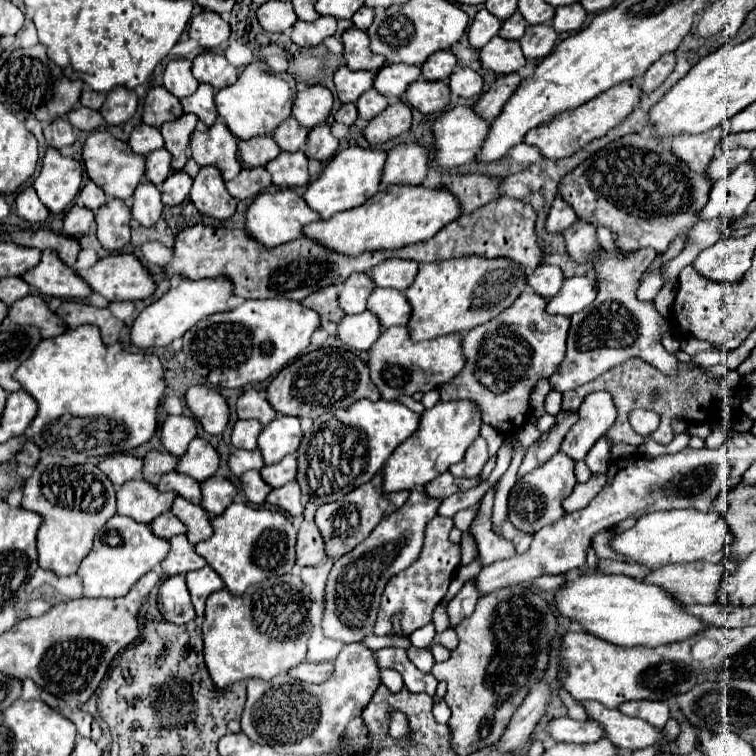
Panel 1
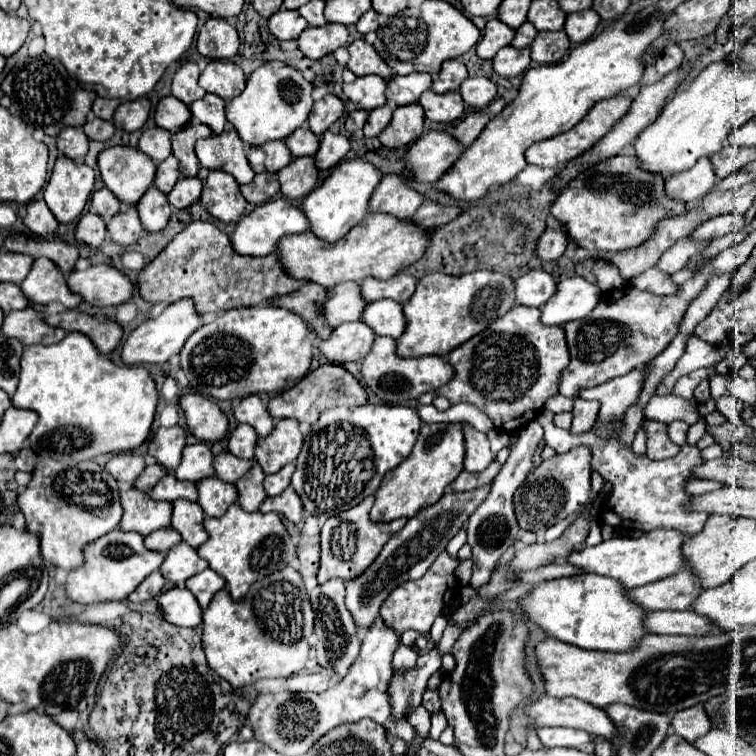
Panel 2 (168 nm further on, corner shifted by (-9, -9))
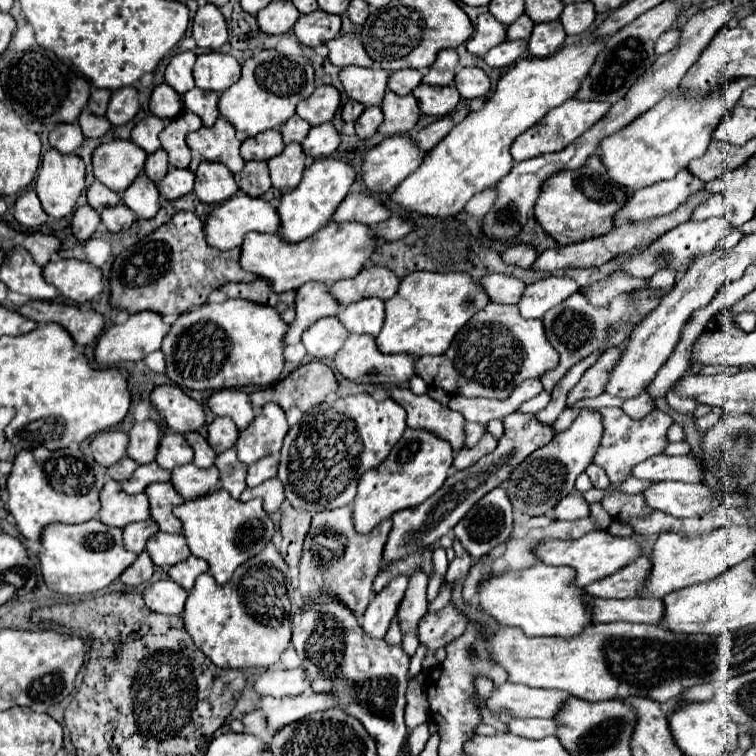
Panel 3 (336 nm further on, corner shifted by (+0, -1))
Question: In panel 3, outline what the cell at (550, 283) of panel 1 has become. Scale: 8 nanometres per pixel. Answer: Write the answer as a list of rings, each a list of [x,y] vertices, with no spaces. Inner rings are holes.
[[[492,273],[480,279],[480,285],[486,289],[490,301],[496,303],[518,303],[520,295],[526,289],[526,283],[504,273]]]

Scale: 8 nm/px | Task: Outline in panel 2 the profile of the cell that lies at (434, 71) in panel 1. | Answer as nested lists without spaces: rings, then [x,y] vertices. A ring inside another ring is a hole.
[[[451,59],[451,61],[445,61],[439,75],[435,77],[433,81],[433,91],[439,91],[439,93],[445,93],[445,91],[455,91],[459,89],[461,83],[465,81],[467,77],[467,67],[459,61],[459,59]]]

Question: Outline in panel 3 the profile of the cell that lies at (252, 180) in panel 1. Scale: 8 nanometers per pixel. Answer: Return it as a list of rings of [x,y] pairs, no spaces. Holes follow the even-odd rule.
[[[248,161],[246,167],[234,175],[240,191],[252,195],[252,197],[262,197],[270,187],[270,173],[268,165],[262,161]]]

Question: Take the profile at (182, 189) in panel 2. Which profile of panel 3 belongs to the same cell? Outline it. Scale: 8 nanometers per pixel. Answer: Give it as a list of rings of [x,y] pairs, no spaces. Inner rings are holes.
[[[170,169],[158,189],[160,195],[168,201],[180,199],[194,189],[194,173],[190,169]]]

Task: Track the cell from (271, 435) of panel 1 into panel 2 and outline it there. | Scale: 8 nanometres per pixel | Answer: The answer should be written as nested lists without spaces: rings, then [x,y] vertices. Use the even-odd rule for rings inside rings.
[[[279,419],[275,429],[257,441],[255,459],[265,473],[279,471],[285,463],[297,459],[303,445],[303,433],[293,419]]]

